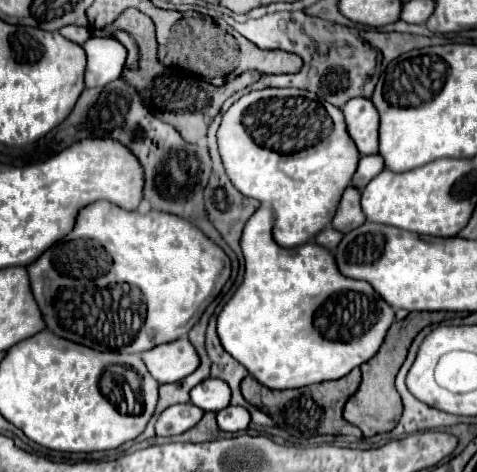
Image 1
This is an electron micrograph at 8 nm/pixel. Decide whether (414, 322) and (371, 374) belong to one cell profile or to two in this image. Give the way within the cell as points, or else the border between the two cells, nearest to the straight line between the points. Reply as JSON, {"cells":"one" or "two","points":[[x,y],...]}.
{"cells":"one","points":[[395,353]]}

